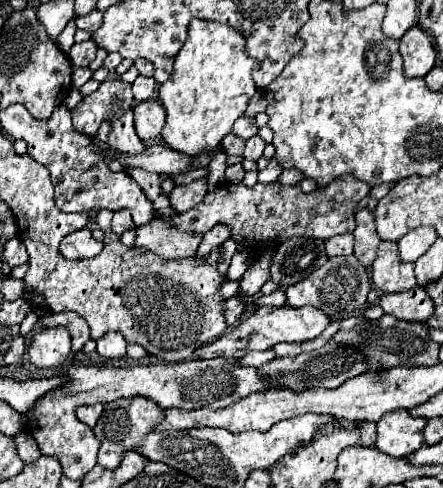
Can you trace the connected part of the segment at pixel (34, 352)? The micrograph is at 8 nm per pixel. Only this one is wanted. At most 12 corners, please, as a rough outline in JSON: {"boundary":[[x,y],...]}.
{"boundary":[[63,328],[33,336],[29,358],[37,368],[67,362],[71,338]]}

